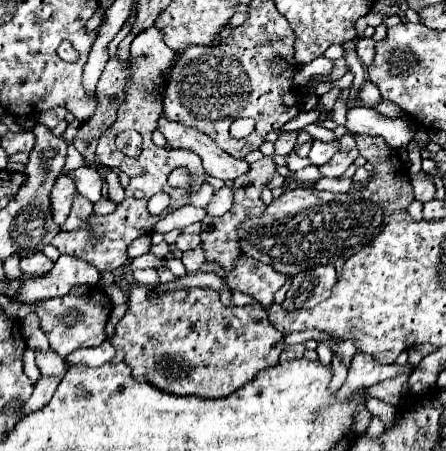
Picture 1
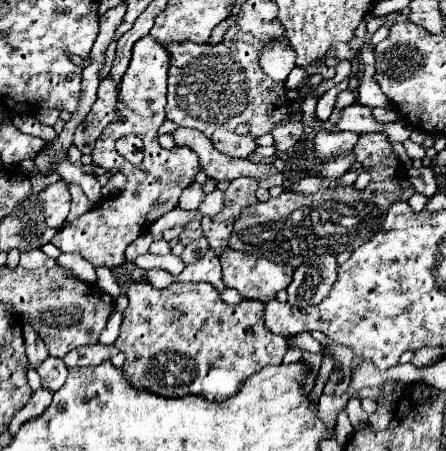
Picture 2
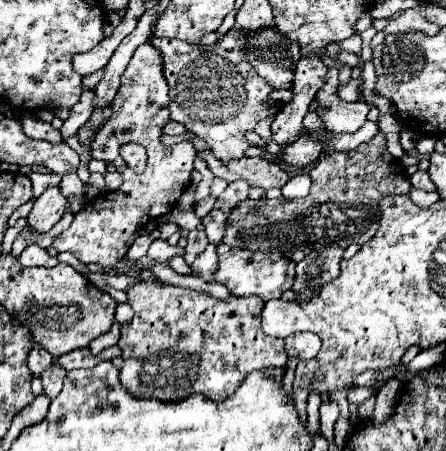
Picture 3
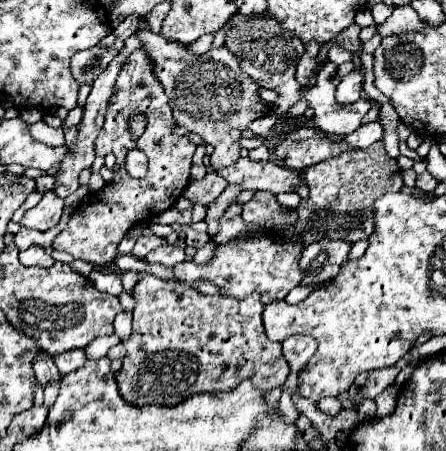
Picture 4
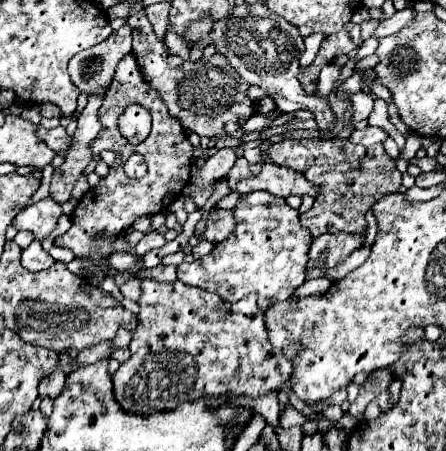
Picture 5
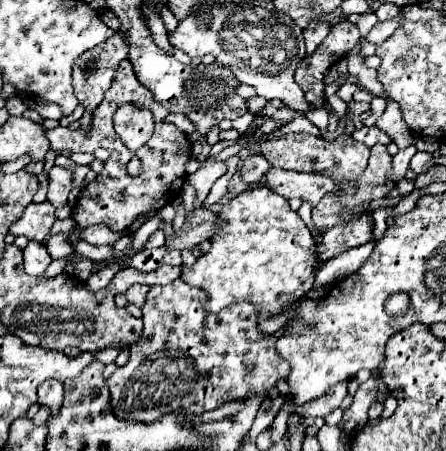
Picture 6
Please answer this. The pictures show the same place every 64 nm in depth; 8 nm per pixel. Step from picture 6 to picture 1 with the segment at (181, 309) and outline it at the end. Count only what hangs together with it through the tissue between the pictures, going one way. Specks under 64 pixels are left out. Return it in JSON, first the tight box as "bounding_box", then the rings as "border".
{"bounding_box":[110,284,284,398],"border":[[[134,284],[128,294],[128,310],[116,334],[110,340],[116,350],[124,350],[124,362],[132,368],[136,380],[144,380],[154,388],[168,394],[194,394],[200,398],[224,398],[236,388],[242,388],[260,370],[276,366],[280,352],[284,350],[282,334],[268,324],[262,304],[248,306],[224,306],[220,296],[212,288],[178,288],[172,292],[156,292],[150,286]]]}

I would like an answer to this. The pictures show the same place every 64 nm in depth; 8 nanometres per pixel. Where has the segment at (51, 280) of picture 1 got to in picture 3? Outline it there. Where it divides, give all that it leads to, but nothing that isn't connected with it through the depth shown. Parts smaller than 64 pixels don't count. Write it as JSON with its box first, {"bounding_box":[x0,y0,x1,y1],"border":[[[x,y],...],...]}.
{"bounding_box":[56,252,88,276],"border":[[[63,252],[63,253],[58,253],[56,256],[58,261],[60,262],[66,262],[66,264],[70,264],[70,266],[74,266],[80,274],[84,274],[84,276],[88,276],[88,272],[84,270],[84,264],[76,258],[76,256],[72,256],[69,252]]]}

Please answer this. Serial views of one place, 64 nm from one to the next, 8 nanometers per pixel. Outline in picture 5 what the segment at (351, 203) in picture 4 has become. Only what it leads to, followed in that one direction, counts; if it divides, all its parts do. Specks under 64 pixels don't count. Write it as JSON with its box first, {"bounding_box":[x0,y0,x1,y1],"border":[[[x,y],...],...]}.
{"bounding_box":[300,144,402,238],"border":[[[374,144],[368,148],[368,154],[362,160],[362,168],[350,170],[346,164],[348,162],[342,162],[334,168],[312,166],[304,172],[310,182],[316,182],[322,186],[310,212],[300,214],[302,226],[306,226],[314,238],[320,234],[326,234],[326,232],[362,232],[362,230],[366,230],[366,220],[364,220],[366,210],[372,204],[376,204],[376,200],[380,200],[388,194],[394,194],[400,186],[402,174],[396,170],[396,162],[386,154],[382,144]]]}

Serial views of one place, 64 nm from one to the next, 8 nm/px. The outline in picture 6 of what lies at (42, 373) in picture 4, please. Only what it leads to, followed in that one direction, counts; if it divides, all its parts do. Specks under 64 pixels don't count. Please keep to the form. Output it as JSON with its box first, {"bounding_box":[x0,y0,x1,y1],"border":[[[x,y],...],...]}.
{"bounding_box":[38,380,62,416],"border":[[[46,380],[40,388],[38,388],[38,404],[50,408],[50,414],[56,416],[56,412],[60,410],[62,404],[62,382],[60,380]]]}

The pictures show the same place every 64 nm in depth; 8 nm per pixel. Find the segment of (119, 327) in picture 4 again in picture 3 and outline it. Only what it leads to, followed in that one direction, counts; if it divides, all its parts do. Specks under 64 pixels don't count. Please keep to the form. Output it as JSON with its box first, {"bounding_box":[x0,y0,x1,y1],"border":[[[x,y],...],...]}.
{"bounding_box":[116,304,132,328],"border":[[[118,304],[118,308],[116,308],[118,326],[122,328],[124,324],[130,324],[130,320],[132,320],[132,308],[128,304]]]}

